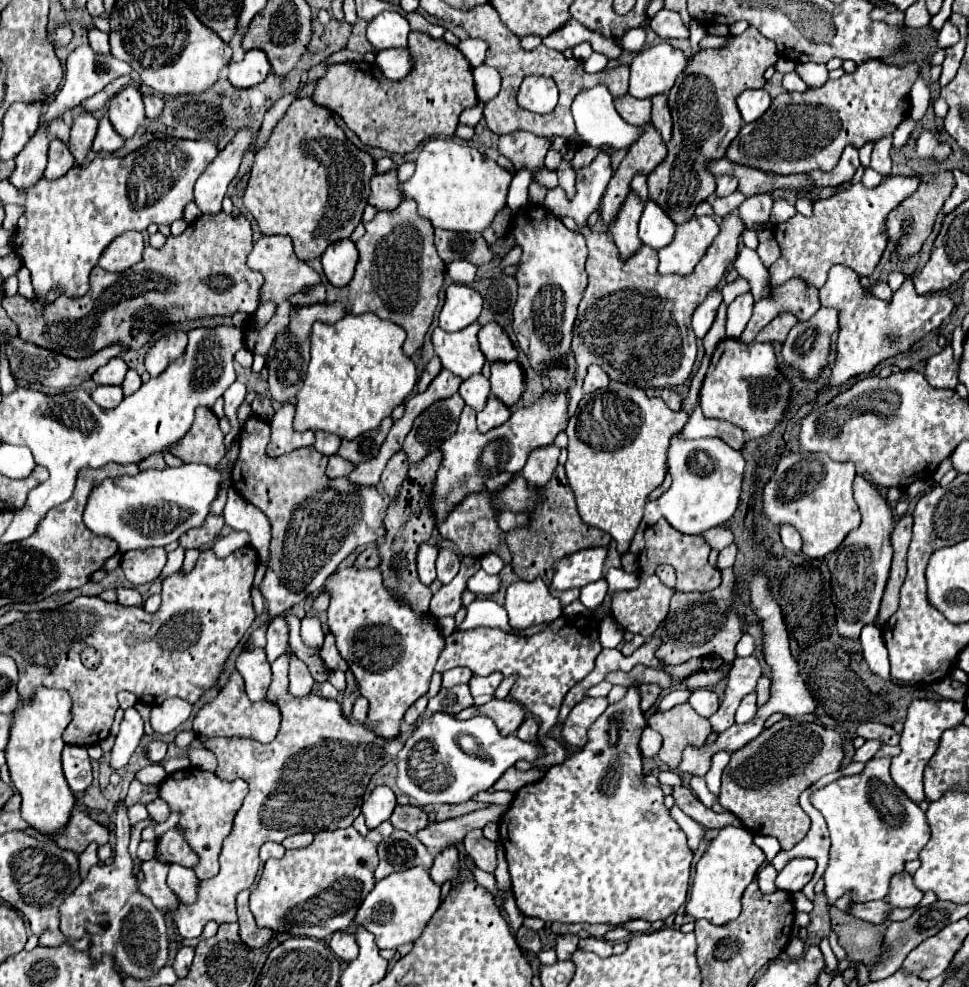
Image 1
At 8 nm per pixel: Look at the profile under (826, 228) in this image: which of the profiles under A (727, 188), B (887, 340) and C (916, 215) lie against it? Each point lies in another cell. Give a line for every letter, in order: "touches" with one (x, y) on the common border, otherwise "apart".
A: apart
B: touches (843, 265)
C: touches (896, 207)

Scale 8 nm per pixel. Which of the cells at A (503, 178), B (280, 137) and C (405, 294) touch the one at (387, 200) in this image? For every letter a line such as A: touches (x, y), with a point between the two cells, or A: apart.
A: touches (400, 191)
B: touches (369, 188)
C: touches (393, 208)

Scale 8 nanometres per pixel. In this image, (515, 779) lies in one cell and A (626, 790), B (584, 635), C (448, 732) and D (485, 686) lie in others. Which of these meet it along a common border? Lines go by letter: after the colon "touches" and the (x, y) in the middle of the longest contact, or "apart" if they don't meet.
A: touches (531, 782)
B: touches (539, 768)
C: touches (499, 776)
D: apart

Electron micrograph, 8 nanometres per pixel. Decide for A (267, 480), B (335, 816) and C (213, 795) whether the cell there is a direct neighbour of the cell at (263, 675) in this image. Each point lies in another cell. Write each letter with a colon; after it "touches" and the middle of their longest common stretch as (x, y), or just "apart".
A: touches (257, 646)
B: touches (270, 681)
C: apart

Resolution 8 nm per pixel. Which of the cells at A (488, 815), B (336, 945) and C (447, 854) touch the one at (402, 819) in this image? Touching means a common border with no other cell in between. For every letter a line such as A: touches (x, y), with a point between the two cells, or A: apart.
A: touches (421, 829)
B: apart
C: apart

